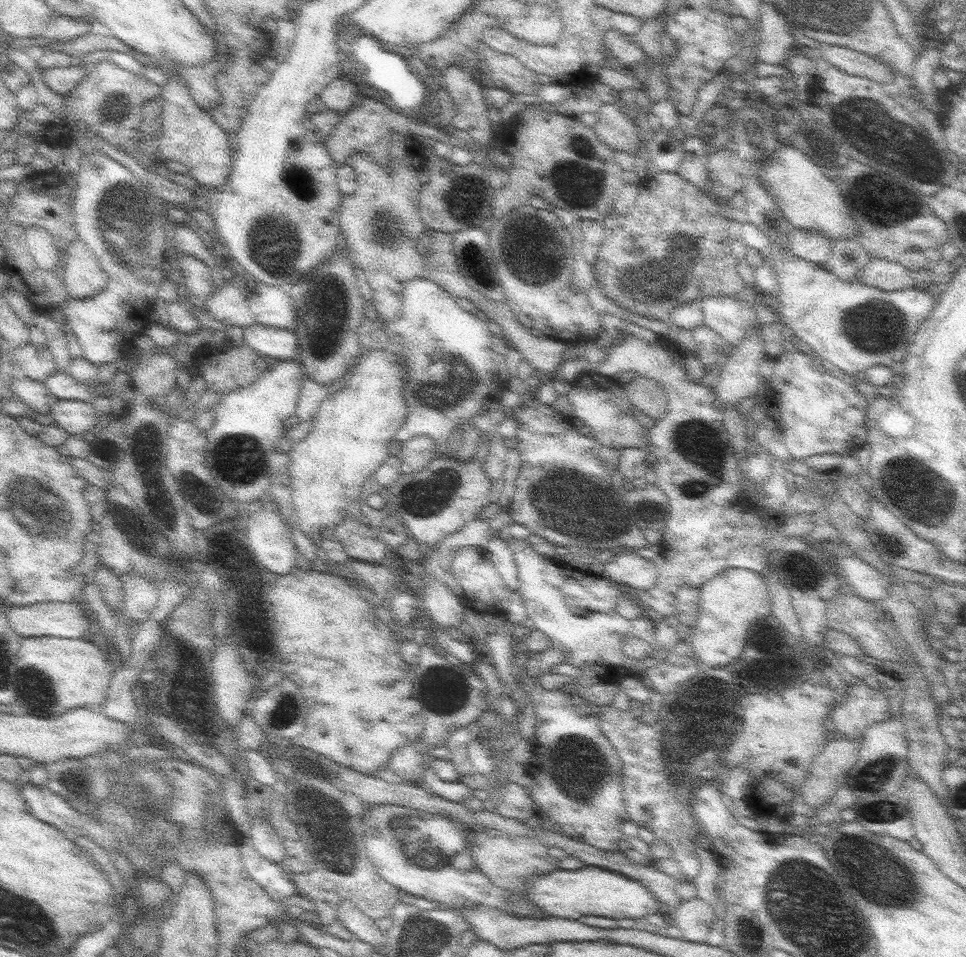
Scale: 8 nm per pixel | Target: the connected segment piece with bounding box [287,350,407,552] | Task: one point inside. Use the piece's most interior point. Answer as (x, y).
(353, 426)

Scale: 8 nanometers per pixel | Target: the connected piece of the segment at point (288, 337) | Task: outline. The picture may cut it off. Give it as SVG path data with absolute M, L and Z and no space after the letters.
M249 326L243 332L243 342L255 352L269 356L271 362L293 358L297 354L297 338L287 328Z

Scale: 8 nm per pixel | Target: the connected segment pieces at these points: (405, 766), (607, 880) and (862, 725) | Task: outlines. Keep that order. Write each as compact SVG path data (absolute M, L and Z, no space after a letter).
M407 744L399 750L393 752L389 768L403 780L407 782L415 782L415 784L423 784L423 772L425 772L425 764L423 764L423 754L417 752L417 748L413 744Z
M585 866L571 872L559 868L555 872L531 878L527 884L527 900L541 910L539 918L577 920L581 916L605 916L621 920L645 918L647 914L659 912L659 900L647 886L599 866Z
M863 680L849 684L847 698L839 700L831 714L837 736L847 740L861 740L871 724L893 718L889 714L887 702L889 700L879 690L869 688Z

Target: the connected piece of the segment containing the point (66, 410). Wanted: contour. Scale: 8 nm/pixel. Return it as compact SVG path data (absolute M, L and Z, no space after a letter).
M57 400L51 404L49 414L55 424L73 436L83 436L87 432L97 432L99 418L95 416L95 410L89 402L81 400Z

